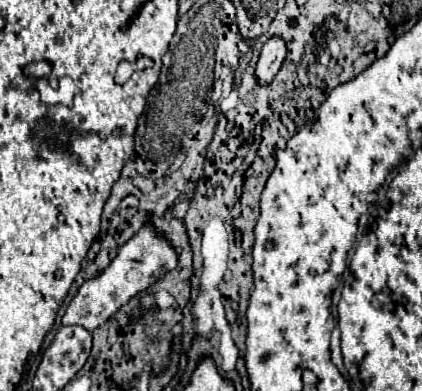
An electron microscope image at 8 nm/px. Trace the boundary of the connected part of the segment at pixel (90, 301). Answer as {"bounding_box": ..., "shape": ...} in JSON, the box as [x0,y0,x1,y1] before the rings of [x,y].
{"bounding_box":[62,224,178,332],"shape":[[[146,224],[132,240],[128,240],[124,246],[120,246],[118,256],[112,260],[112,264],[104,272],[100,272],[92,280],[86,280],[80,286],[78,294],[72,298],[72,302],[66,308],[66,314],[62,316],[62,324],[64,326],[80,324],[90,332],[96,330],[112,314],[116,314],[116,310],[122,304],[126,304],[132,296],[148,290],[148,286],[152,286],[158,278],[162,278],[164,274],[174,270],[176,260],[178,260],[178,256],[170,248],[170,244],[164,238],[160,238],[160,234],[156,234],[150,224]]]}

